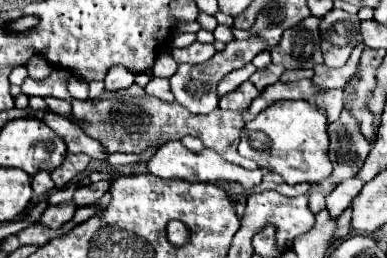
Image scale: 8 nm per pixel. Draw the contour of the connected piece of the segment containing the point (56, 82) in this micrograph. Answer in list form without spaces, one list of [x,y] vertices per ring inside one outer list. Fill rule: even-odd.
[[[55,69],[47,79],[43,81],[33,81],[31,77],[25,79],[25,83],[21,85],[21,91],[25,95],[39,95],[39,97],[61,97],[65,101],[73,101],[65,83],[69,79],[69,73],[65,69]]]

